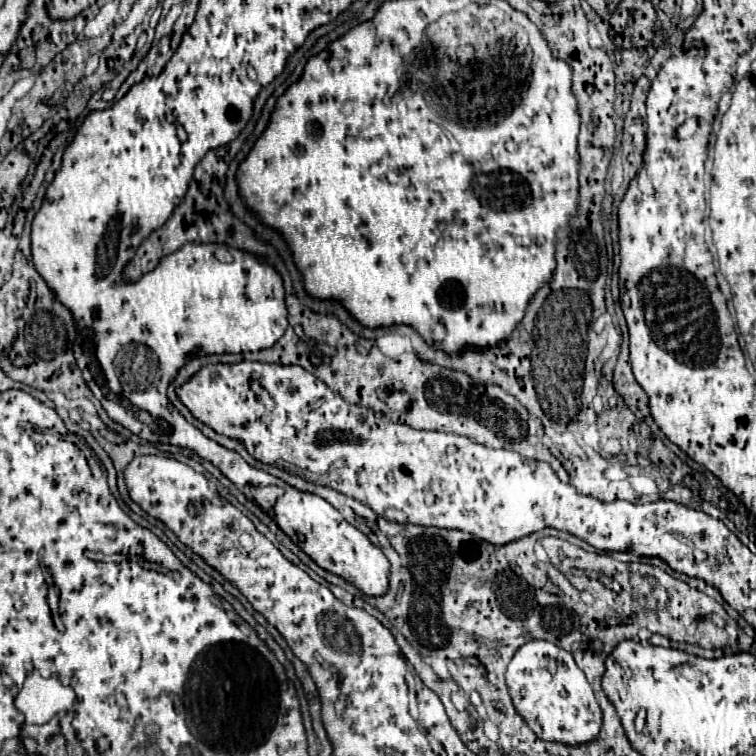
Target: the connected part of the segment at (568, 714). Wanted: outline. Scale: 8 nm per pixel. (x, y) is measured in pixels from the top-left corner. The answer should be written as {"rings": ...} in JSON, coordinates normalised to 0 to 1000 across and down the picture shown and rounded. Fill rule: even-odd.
{"rings":[[[700,848],[684,858],[668,890],[684,943],[716,980],[771,985],[792,975],[798,943],[774,890],[761,880],[753,861],[726,848]]]}

